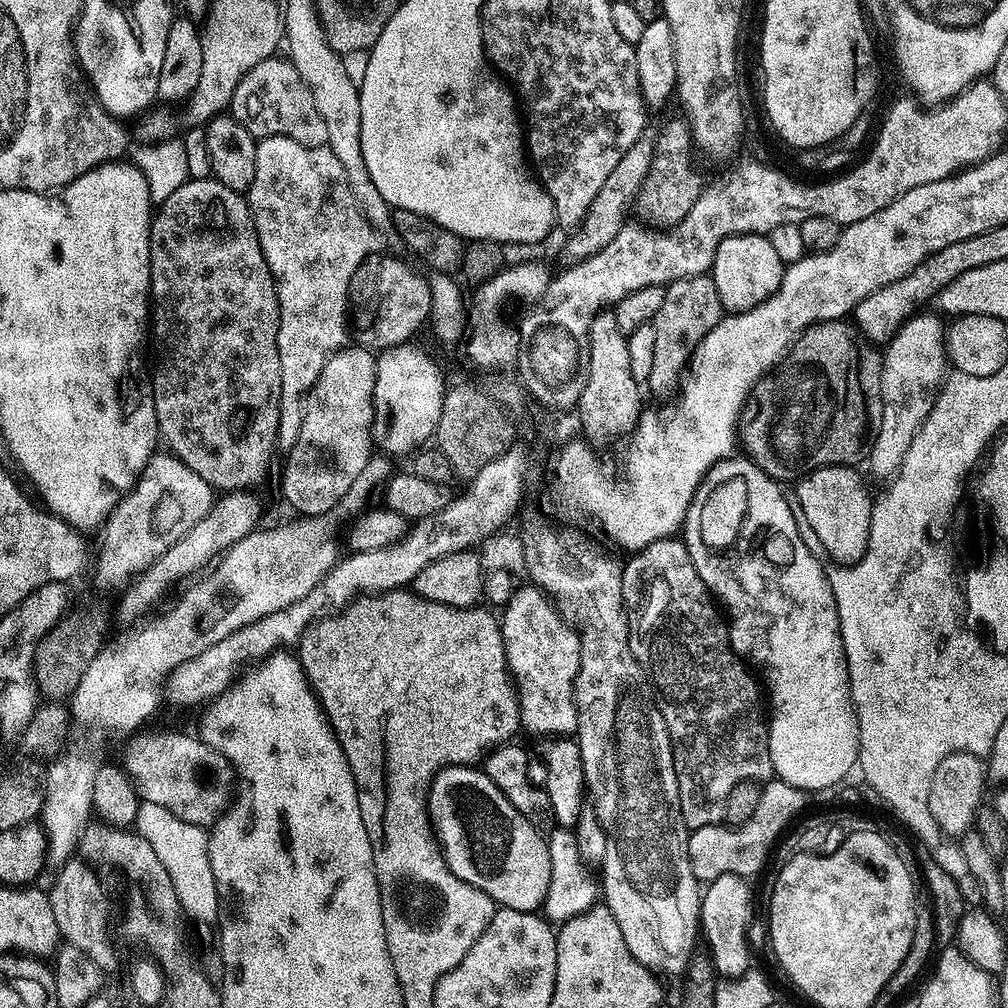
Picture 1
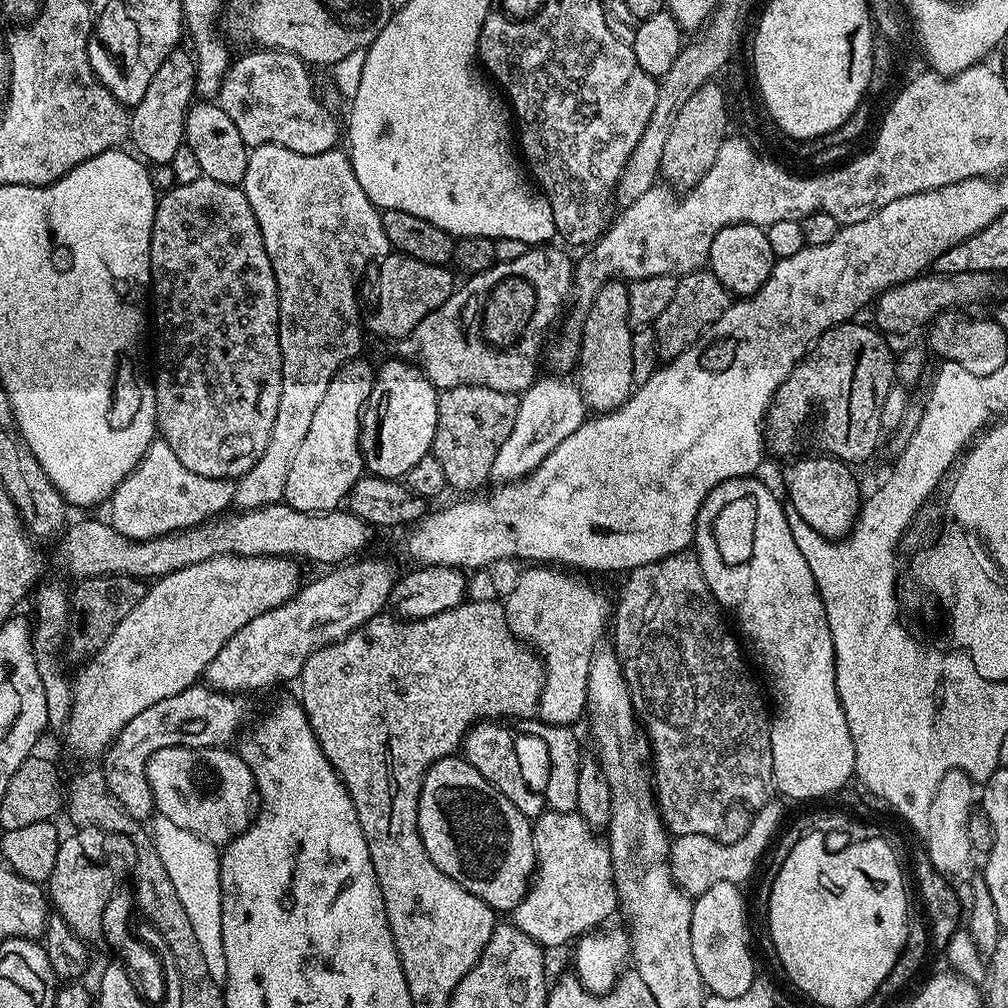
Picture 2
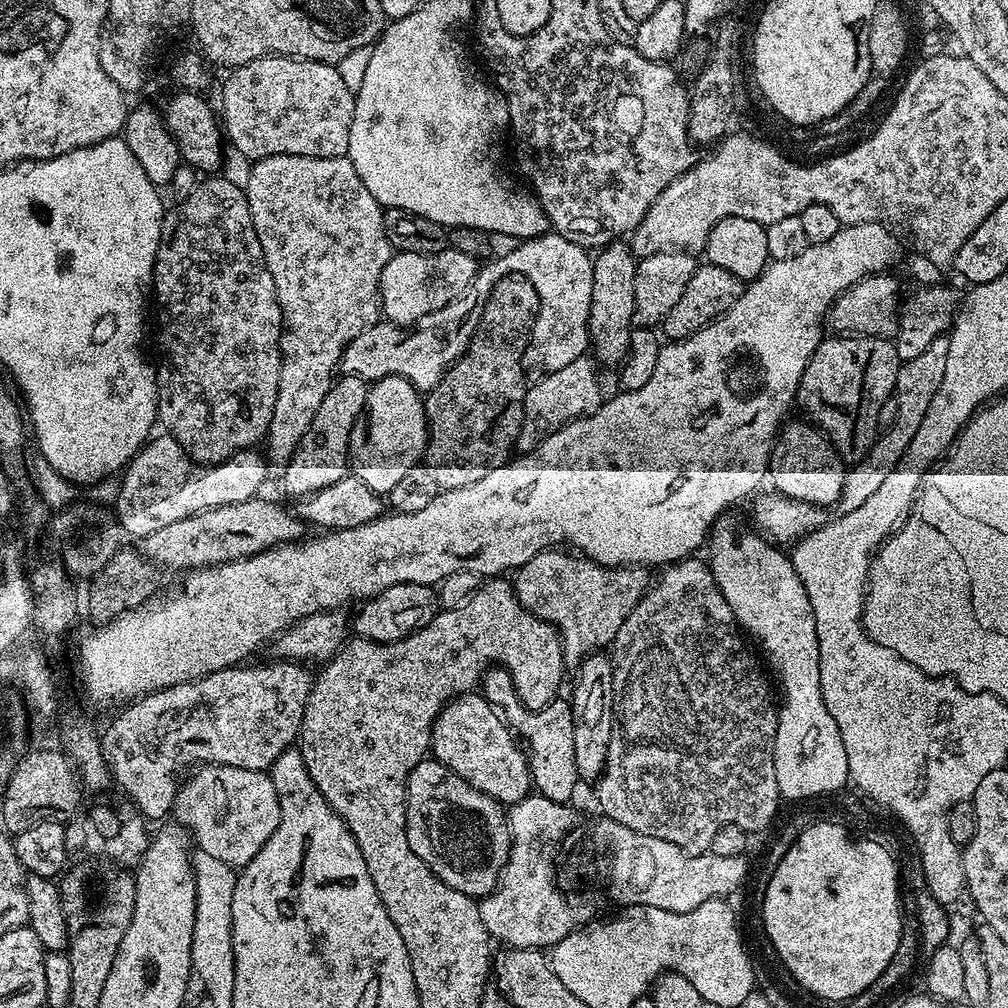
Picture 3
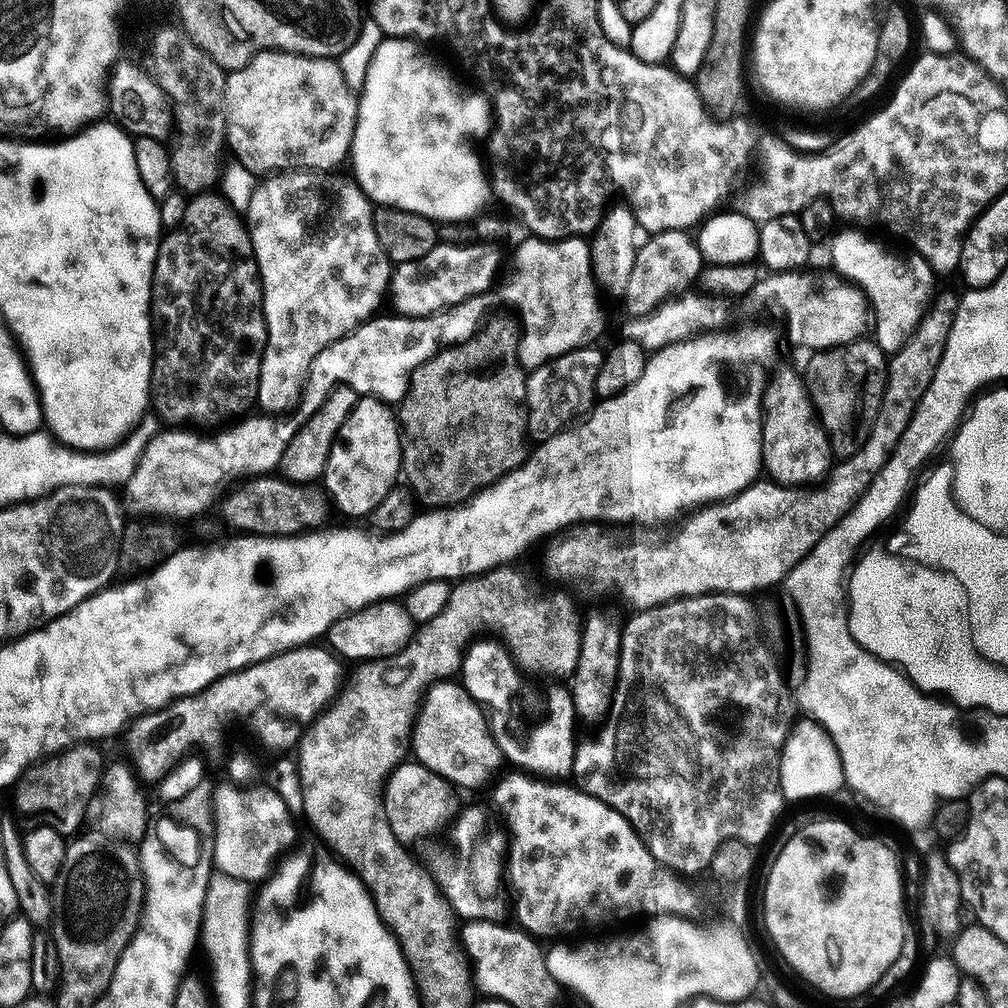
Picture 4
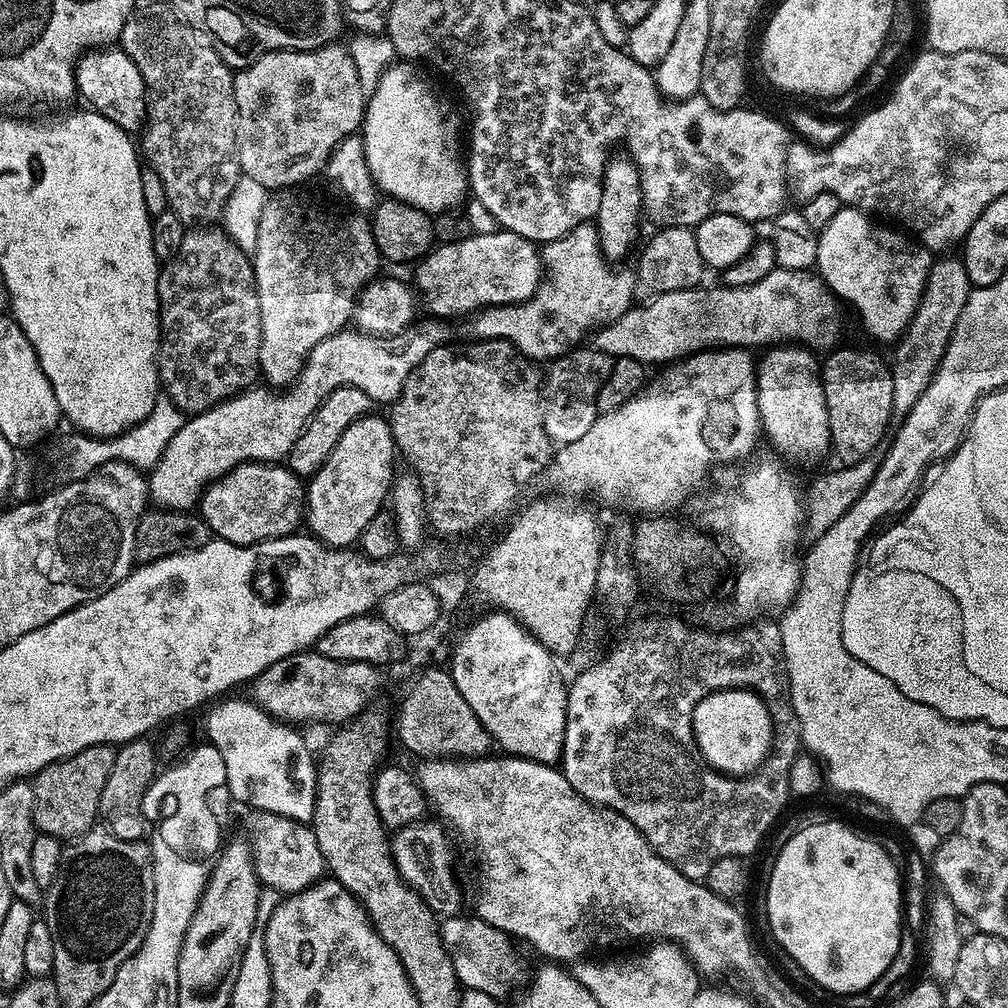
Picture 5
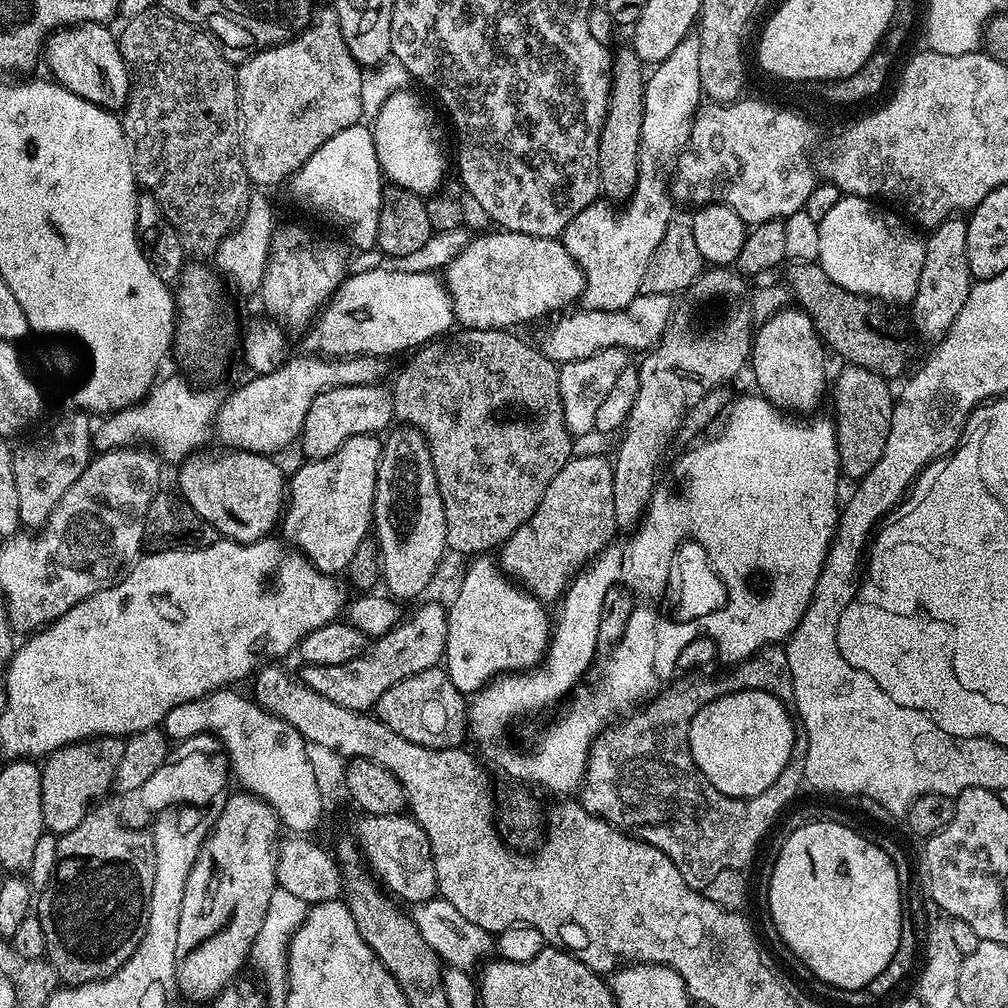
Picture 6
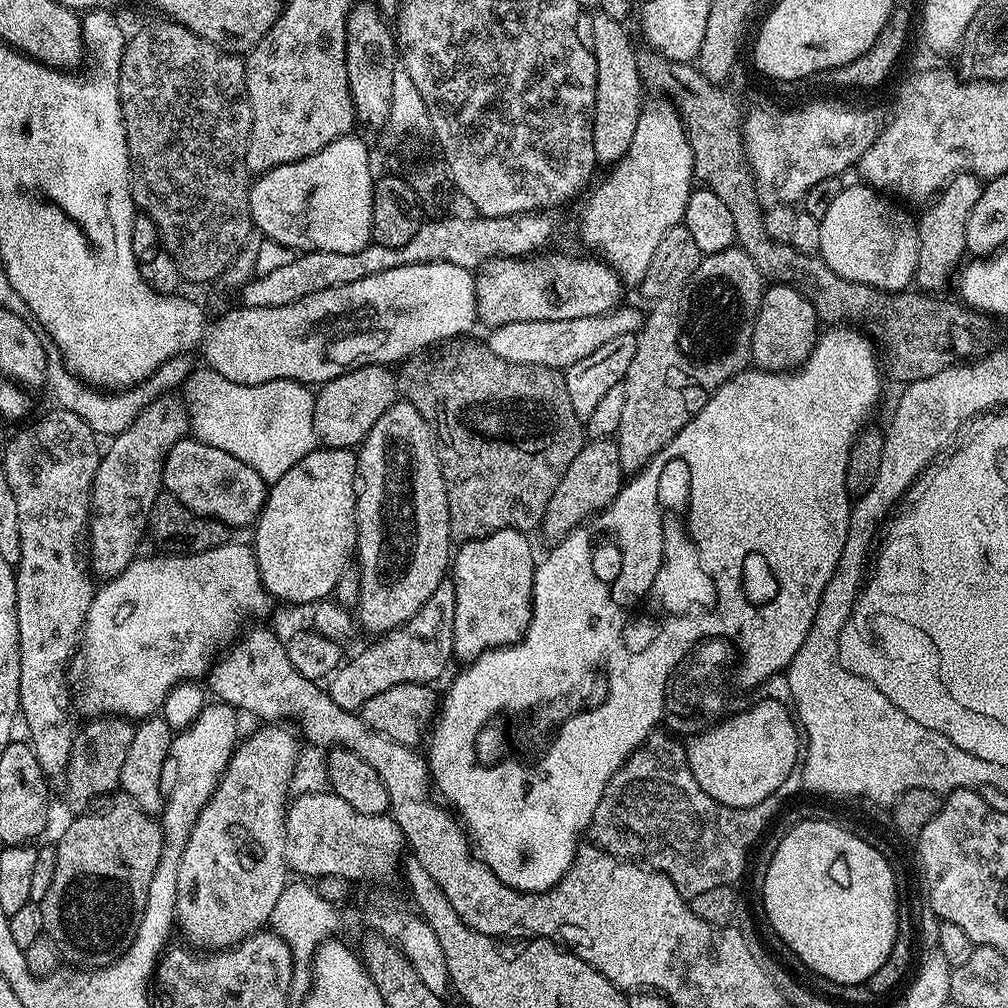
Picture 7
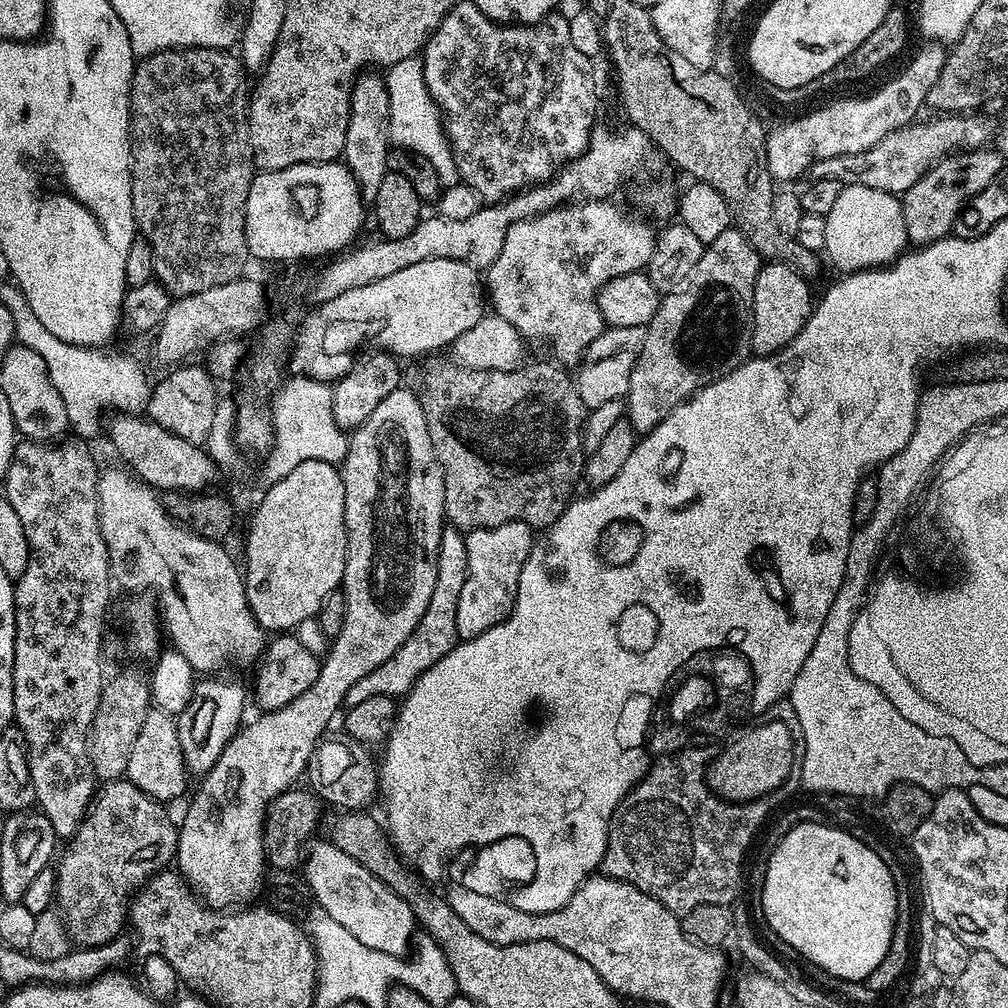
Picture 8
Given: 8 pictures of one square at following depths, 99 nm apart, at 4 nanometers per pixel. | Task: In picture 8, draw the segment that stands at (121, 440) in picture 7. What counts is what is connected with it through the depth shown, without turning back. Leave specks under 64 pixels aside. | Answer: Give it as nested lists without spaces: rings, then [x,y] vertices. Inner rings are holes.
[[[196,362],[173,367],[169,371],[172,373],[165,380],[155,381],[151,389],[146,416],[158,426],[170,430],[170,434],[178,434],[178,438],[204,442],[210,434],[210,426],[214,426],[214,414],[218,403],[217,381],[207,367],[200,365],[199,368],[198,365],[192,363]]]

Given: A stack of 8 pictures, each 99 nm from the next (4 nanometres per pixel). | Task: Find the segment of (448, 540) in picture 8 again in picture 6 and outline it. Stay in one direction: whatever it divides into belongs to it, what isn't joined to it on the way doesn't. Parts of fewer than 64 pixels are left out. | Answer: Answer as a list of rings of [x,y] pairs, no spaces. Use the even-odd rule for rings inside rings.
[[[443,603],[424,604],[409,620],[408,617],[401,619],[385,636],[375,637],[358,658],[338,666],[304,664],[298,673],[299,679],[310,690],[325,696],[330,702],[336,702],[338,706],[344,706],[346,710],[368,712],[375,709],[378,698],[382,698],[390,686],[441,663],[447,625],[448,609]]]

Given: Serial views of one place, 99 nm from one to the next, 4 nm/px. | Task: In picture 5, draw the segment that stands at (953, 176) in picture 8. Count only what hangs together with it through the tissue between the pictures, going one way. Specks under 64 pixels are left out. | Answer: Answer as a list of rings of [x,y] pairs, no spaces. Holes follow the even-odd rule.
[[[952,254],[933,259],[920,304],[912,315],[912,321],[908,323],[908,329],[895,345],[896,357],[890,360],[894,386],[892,415],[896,418],[904,417],[912,409],[914,402],[918,402],[918,398],[922,396],[922,390],[930,386],[932,375],[940,368],[948,345],[952,343],[956,323],[974,287],[966,274],[963,259],[959,255],[948,255]]]

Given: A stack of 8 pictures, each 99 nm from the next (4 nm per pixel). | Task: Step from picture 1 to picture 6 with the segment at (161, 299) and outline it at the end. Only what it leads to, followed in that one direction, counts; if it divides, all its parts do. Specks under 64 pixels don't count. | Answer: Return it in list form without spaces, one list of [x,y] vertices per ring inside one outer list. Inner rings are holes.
[[[185,263],[175,281],[176,335],[172,338],[171,355],[176,356],[177,362],[189,372],[189,377],[201,376],[204,380],[216,380],[227,370],[232,360],[232,343],[235,340],[237,343],[238,328],[236,332],[235,322],[224,313],[224,300],[220,297],[221,277],[204,264],[207,263]]]

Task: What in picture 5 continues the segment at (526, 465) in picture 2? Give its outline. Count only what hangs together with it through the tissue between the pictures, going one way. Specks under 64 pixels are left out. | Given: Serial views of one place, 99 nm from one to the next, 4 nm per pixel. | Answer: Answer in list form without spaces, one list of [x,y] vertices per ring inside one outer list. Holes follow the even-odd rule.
[[[580,346],[551,361],[552,368],[542,380],[544,425],[557,445],[578,442],[597,418],[596,395],[612,370],[614,357],[591,346]]]

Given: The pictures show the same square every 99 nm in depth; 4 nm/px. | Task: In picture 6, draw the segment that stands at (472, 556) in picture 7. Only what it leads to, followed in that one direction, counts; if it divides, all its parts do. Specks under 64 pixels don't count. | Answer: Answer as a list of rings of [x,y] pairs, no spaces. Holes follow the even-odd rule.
[[[477,555],[469,564],[472,565],[465,570],[464,577],[456,588],[456,597],[453,598],[452,604],[447,605],[448,625],[442,667],[457,690],[465,694],[475,694],[501,673],[531,670],[539,665],[548,650],[550,614],[547,614],[541,601],[532,593],[524,591],[519,583],[505,576],[491,555]]]

